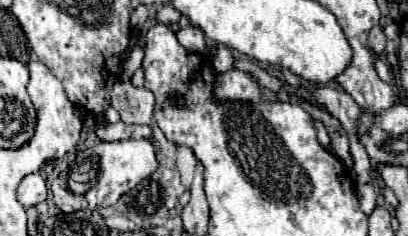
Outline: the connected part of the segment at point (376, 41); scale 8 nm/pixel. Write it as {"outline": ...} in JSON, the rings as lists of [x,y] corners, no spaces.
{"outline":[[[374,26],[368,34],[368,46],[376,52],[376,54],[384,54],[386,52],[386,36],[382,26]]]}

